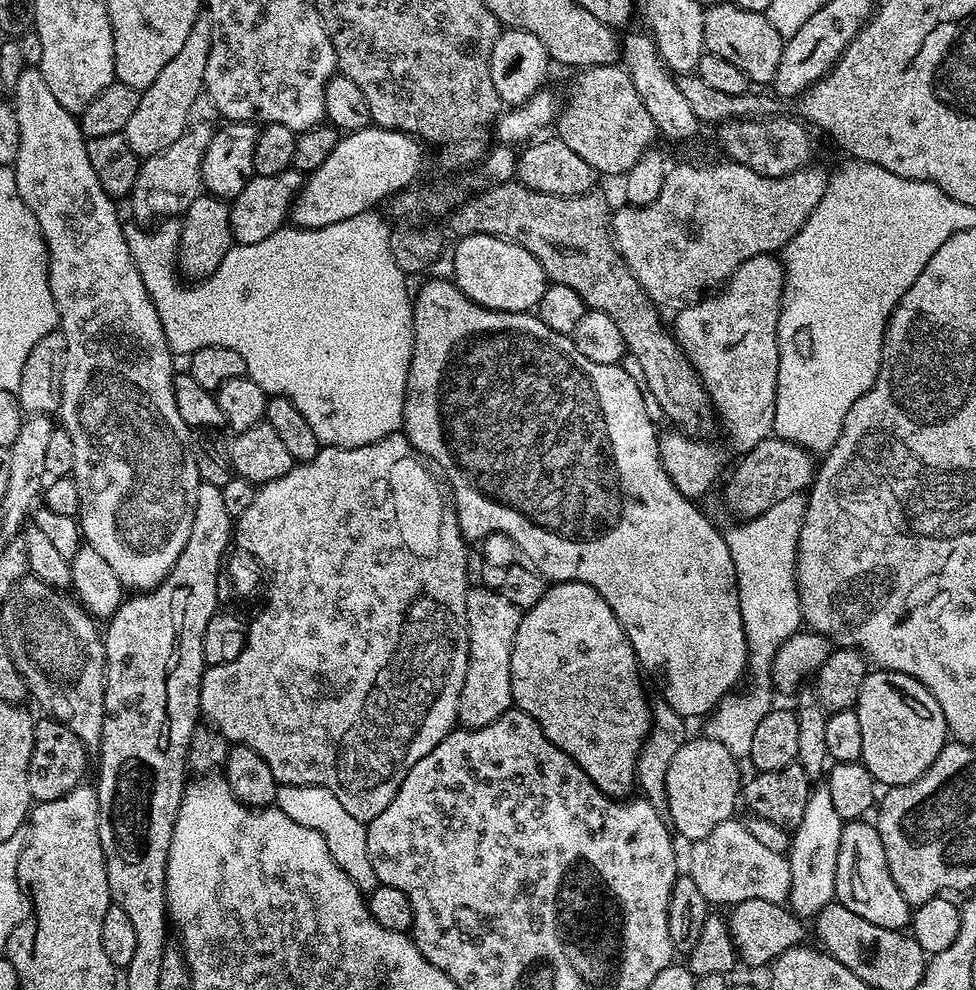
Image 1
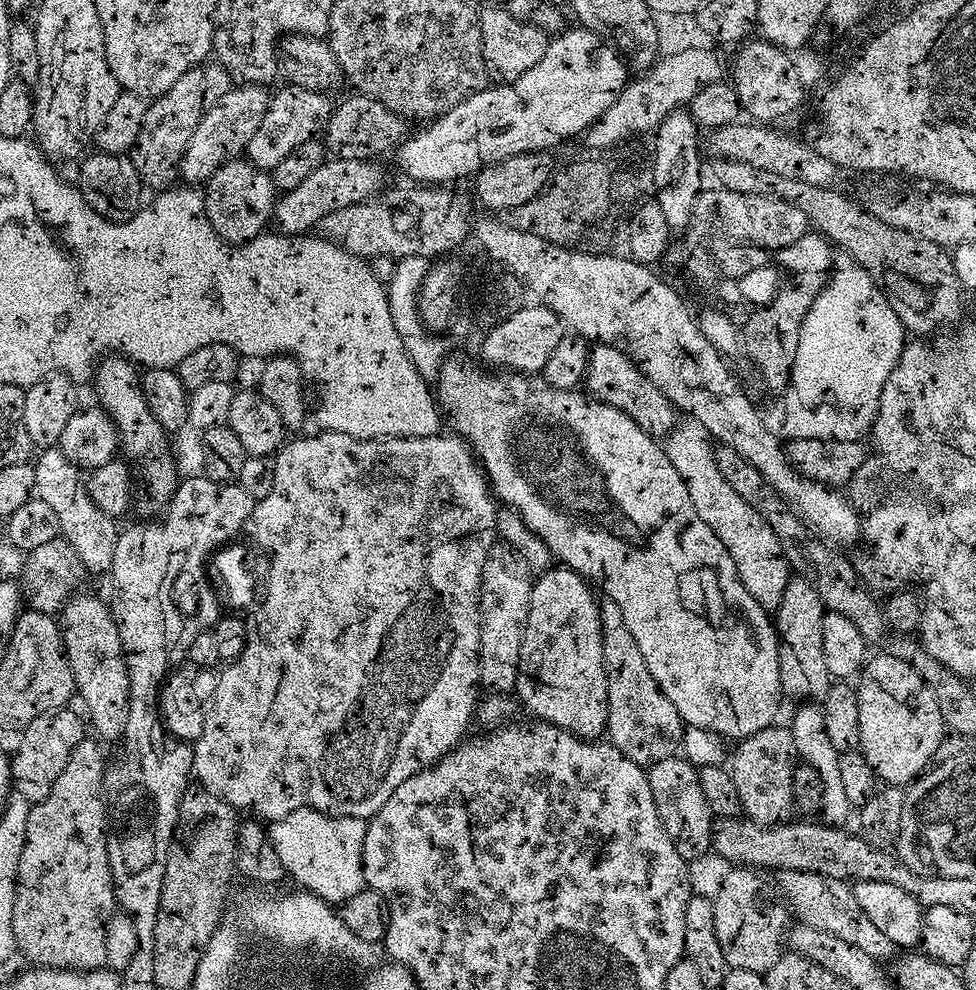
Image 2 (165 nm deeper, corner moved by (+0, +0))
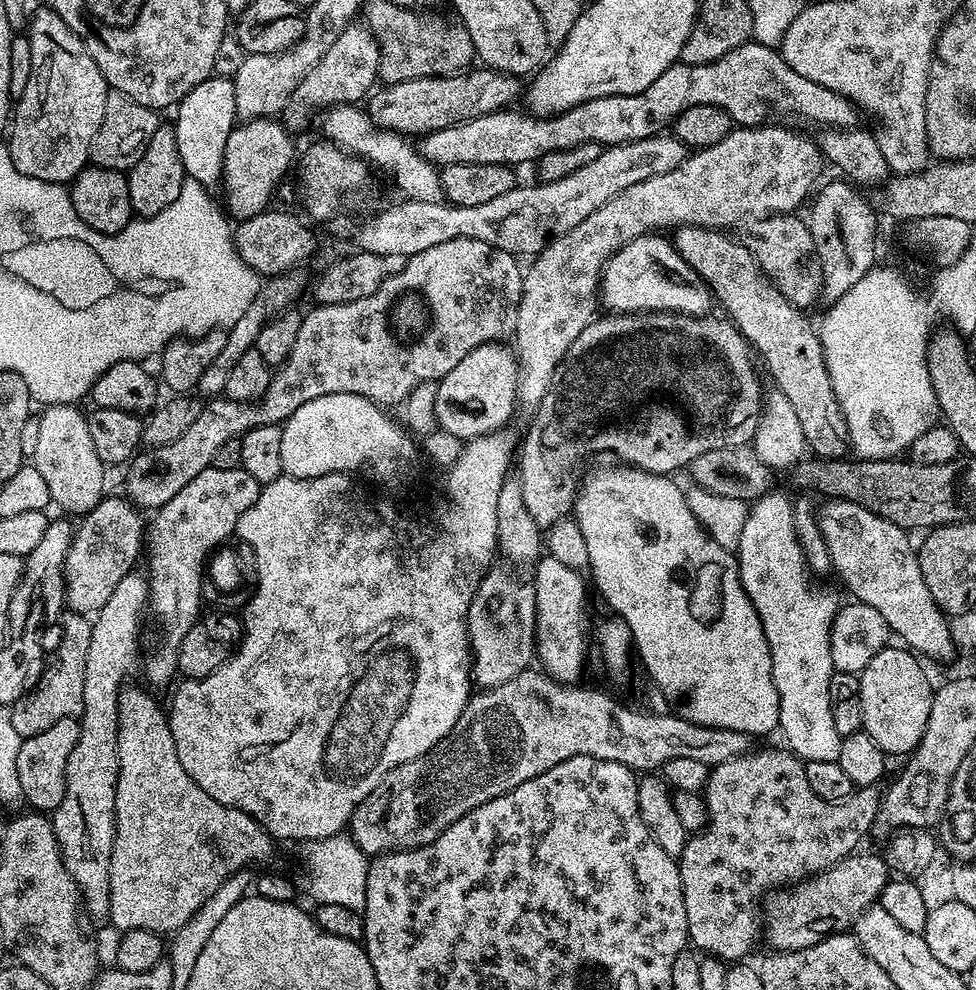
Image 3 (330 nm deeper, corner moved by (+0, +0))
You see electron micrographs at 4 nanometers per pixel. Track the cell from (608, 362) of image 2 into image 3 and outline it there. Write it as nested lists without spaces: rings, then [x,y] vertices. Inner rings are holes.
[[[622,312],[619,314],[604,314],[599,318],[593,319],[591,324],[586,326],[586,330],[582,330],[582,334],[578,334],[578,338],[574,338],[574,342],[570,346],[570,350],[566,350],[566,354],[562,358],[562,362],[558,362],[558,366],[554,370],[552,375],[552,381],[550,386],[546,390],[546,394],[542,398],[542,402],[535,405],[534,412],[536,417],[532,420],[532,425],[528,428],[528,433],[524,436],[524,445],[519,445],[518,448],[518,460],[520,456],[520,473],[518,473],[518,479],[522,486],[522,498],[526,501],[526,510],[530,514],[530,518],[534,518],[534,522],[542,530],[548,529],[550,526],[554,526],[554,522],[567,517],[570,512],[570,505],[573,503],[574,497],[578,491],[578,476],[576,480],[576,471],[580,468],[580,460],[578,456],[586,454],[588,456],[596,456],[599,452],[609,452],[612,456],[617,456],[619,463],[624,466],[635,466],[646,470],[647,472],[658,472],[661,474],[676,474],[676,471],[687,469],[688,463],[694,458],[698,458],[698,454],[704,454],[706,450],[718,450],[722,446],[738,446],[739,444],[748,444],[752,437],[756,434],[756,427],[760,421],[760,414],[762,411],[762,391],[760,392],[760,380],[756,377],[756,372],[752,369],[752,356],[754,360],[754,352],[750,347],[747,340],[744,339],[743,334],[737,330],[736,325],[727,318],[721,318],[721,320],[715,320],[715,315],[709,314],[707,316],[681,316],[679,312]]]

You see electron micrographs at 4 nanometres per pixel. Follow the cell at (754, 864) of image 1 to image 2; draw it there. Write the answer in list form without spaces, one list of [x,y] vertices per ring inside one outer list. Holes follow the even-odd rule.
[[[780,872],[778,878],[779,895],[799,923],[817,930],[826,930],[858,946],[879,962],[891,961],[897,955],[896,945],[890,942],[890,938],[886,938],[886,934],[882,934],[882,930],[878,930],[878,926],[874,926],[874,922],[870,922],[870,918],[866,918],[866,914],[862,914],[862,906],[858,906],[858,898],[854,898],[849,881],[813,872]]]

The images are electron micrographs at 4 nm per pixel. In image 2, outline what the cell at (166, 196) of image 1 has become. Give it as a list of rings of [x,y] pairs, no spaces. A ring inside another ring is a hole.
[[[237,83],[228,93],[222,95],[216,105],[209,107],[198,126],[194,126],[190,142],[186,142],[186,150],[178,169],[178,176],[184,179],[181,181],[188,186],[203,185],[226,161],[237,159],[247,149],[250,138],[254,138],[268,109],[269,99],[267,87]]]

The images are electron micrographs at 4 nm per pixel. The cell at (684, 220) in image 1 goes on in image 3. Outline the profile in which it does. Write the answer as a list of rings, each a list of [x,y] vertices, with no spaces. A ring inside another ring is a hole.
[[[777,214],[759,221],[760,236],[749,239],[747,246],[756,255],[761,270],[780,287],[780,291],[790,294],[793,304],[805,306],[814,303],[821,295],[822,277],[819,271],[808,273],[804,269],[804,259],[813,255],[814,241],[807,223],[798,217],[796,214]]]

